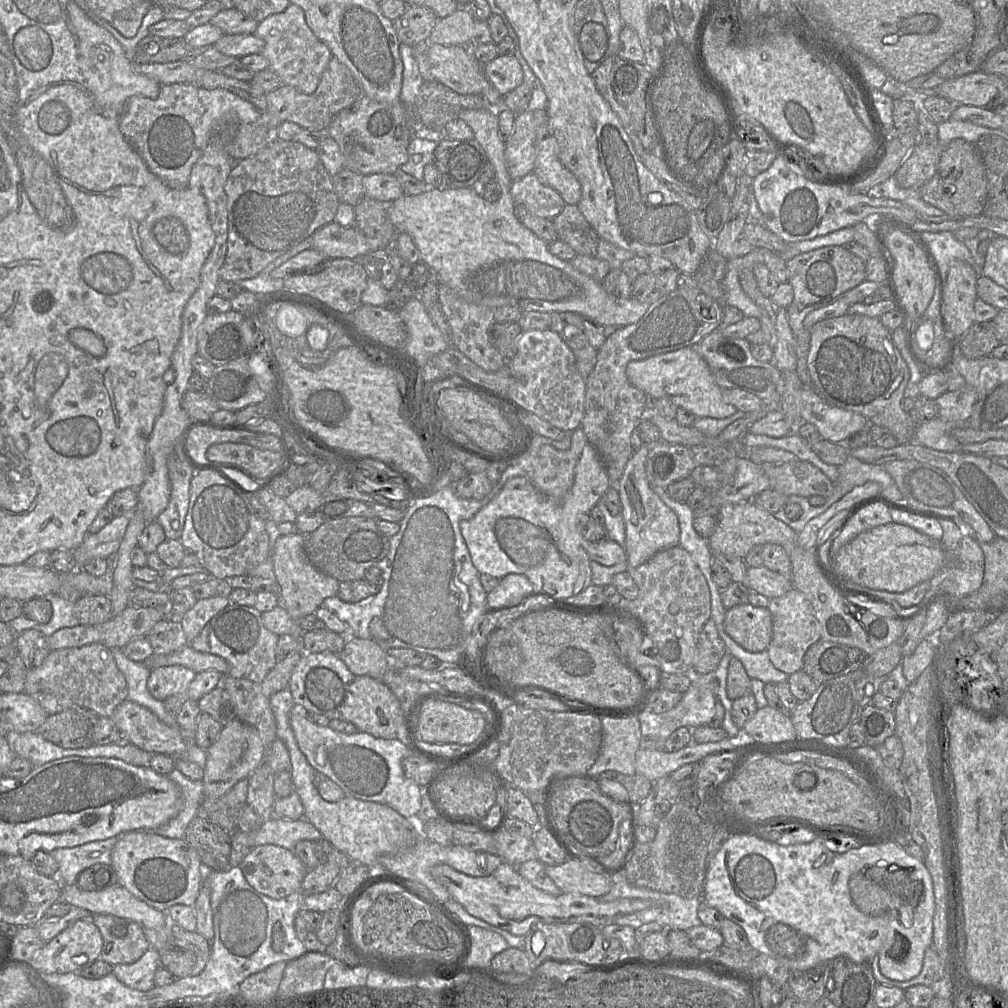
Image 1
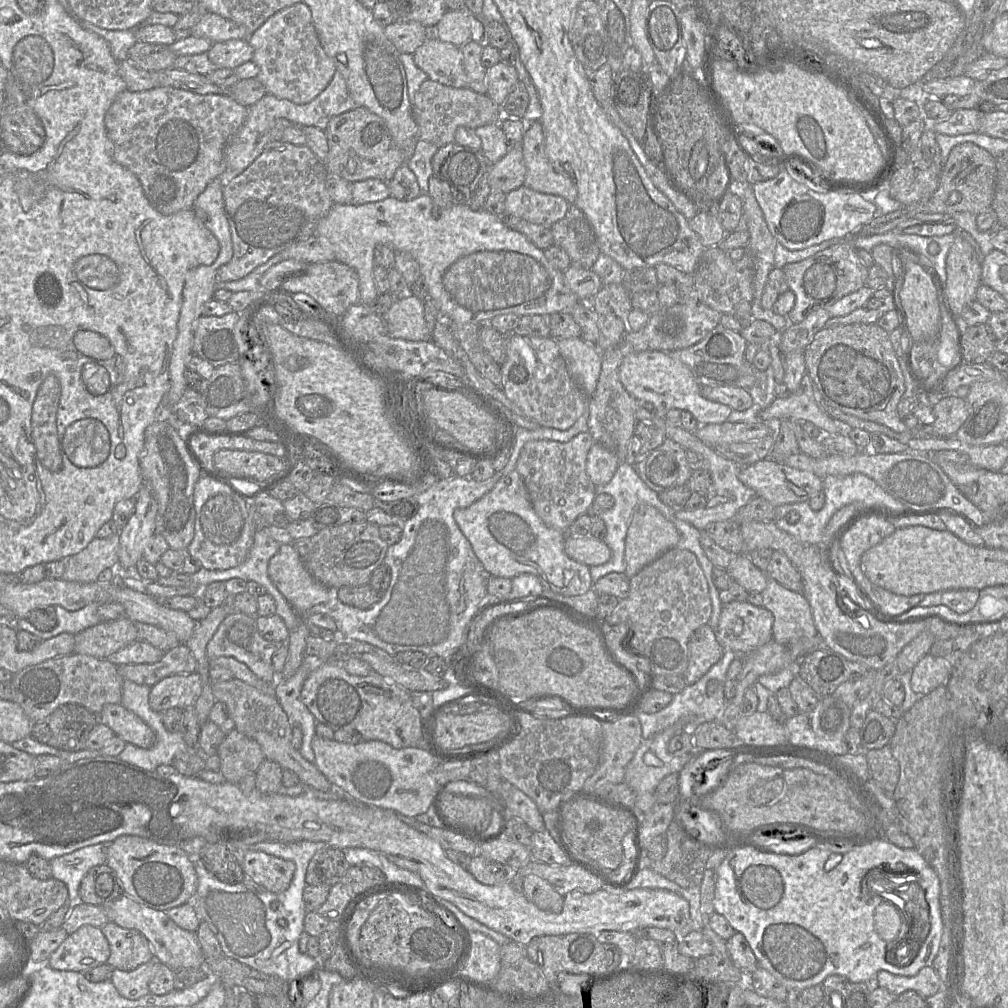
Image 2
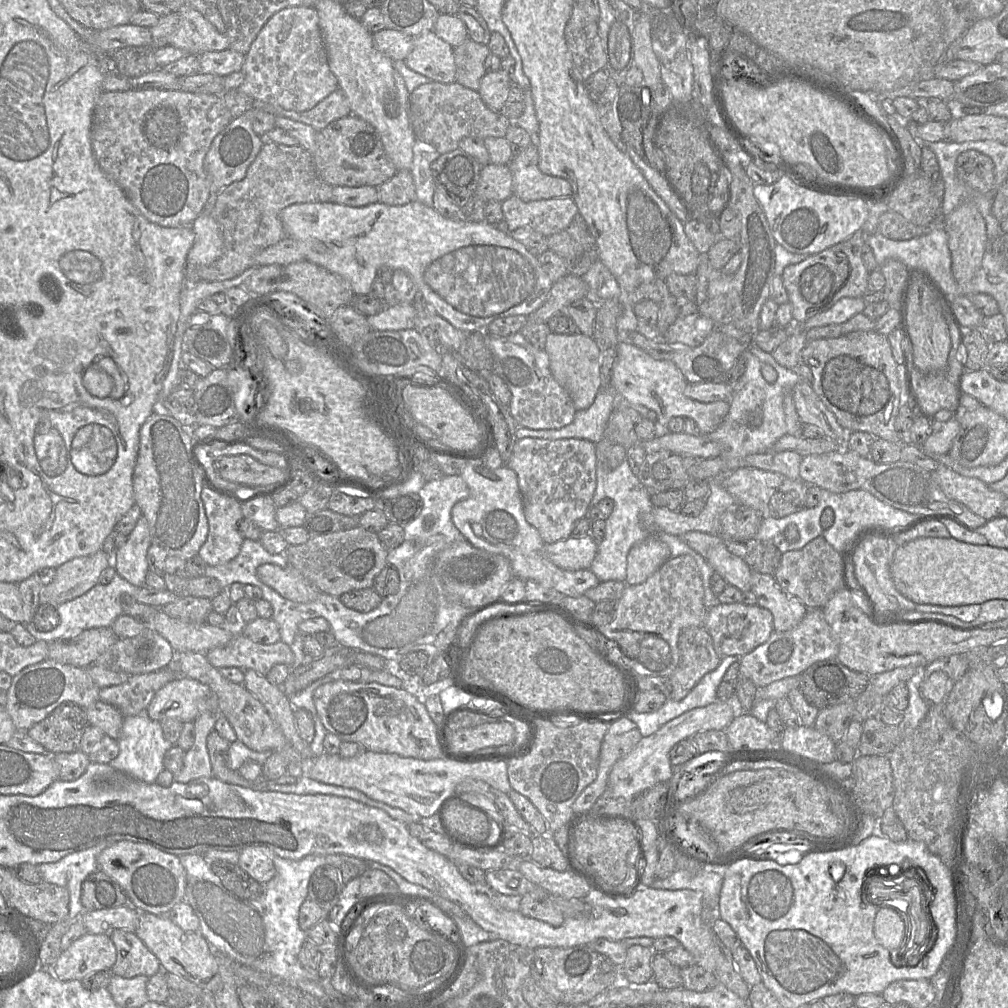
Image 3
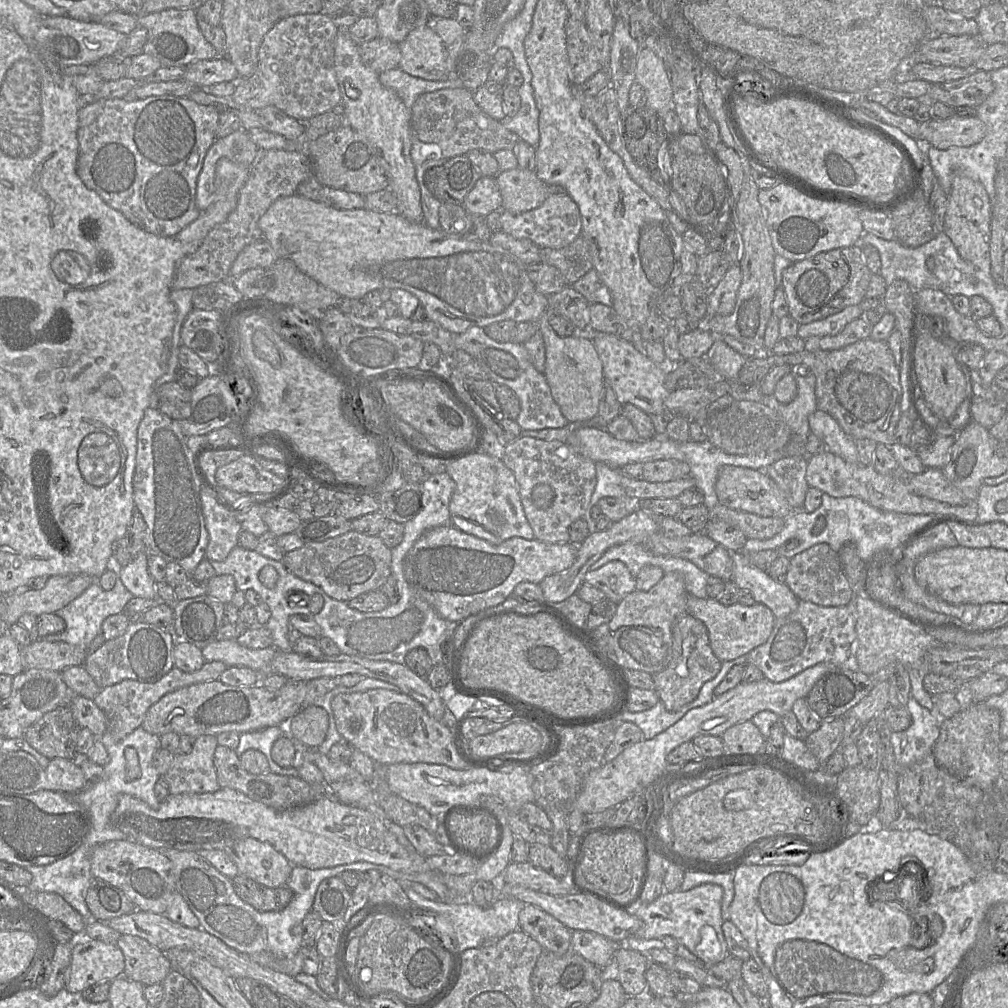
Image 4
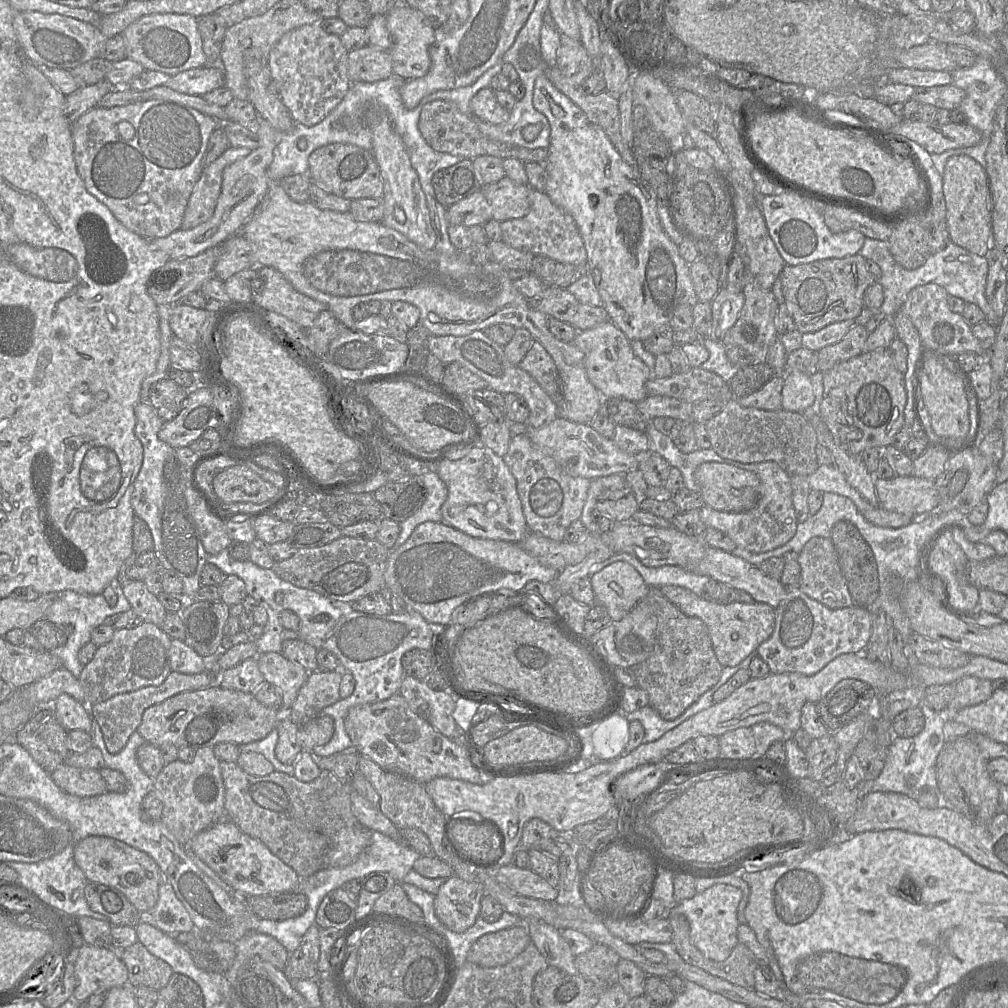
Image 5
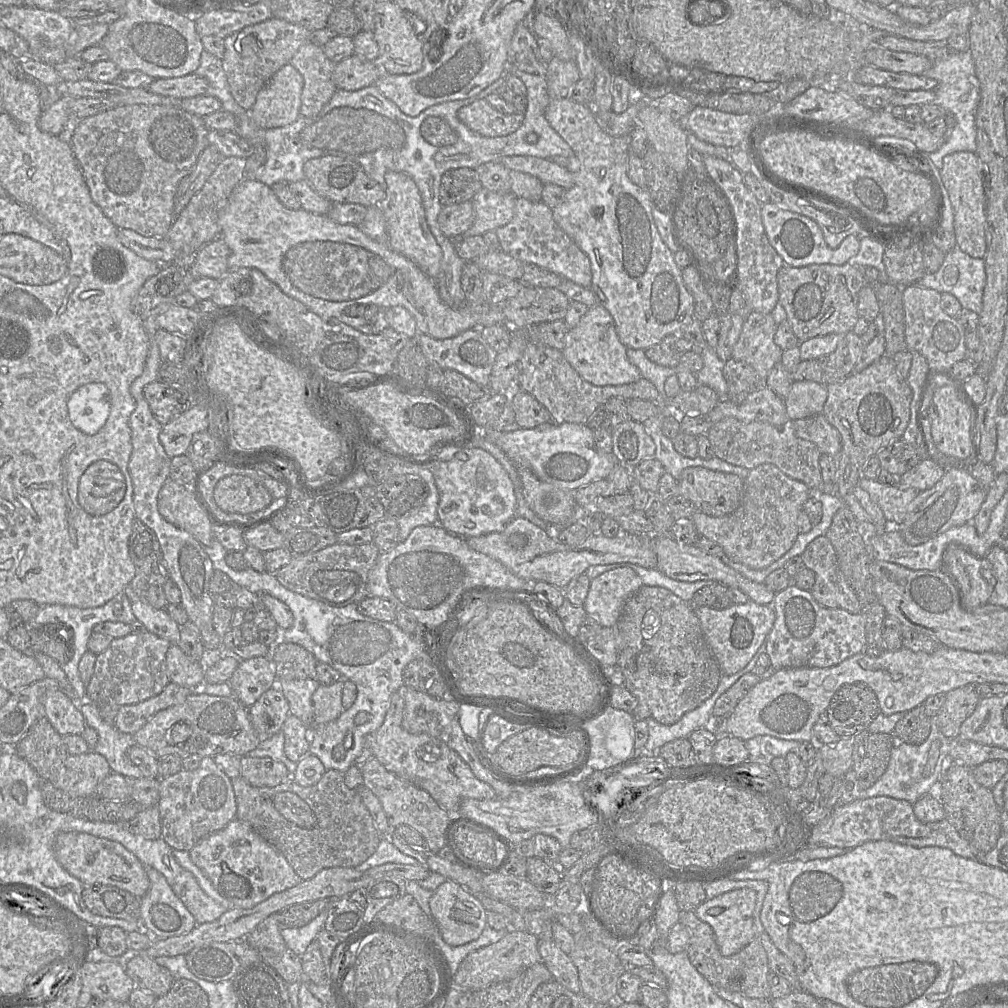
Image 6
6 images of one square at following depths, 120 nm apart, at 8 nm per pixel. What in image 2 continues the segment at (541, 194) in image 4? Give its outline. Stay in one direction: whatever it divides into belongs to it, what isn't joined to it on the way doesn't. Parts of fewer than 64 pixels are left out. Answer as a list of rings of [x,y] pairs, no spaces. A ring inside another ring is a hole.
[[[540,120],[527,124],[522,152],[526,167],[524,185],[537,192],[561,196],[570,205],[575,205],[577,187],[570,177],[558,173],[550,164]]]

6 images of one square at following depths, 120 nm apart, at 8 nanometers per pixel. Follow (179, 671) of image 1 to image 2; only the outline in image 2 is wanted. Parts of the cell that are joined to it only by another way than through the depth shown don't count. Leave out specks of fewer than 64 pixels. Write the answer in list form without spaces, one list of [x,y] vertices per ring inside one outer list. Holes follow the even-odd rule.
[[[197,672],[166,677],[153,685],[149,705],[158,713],[171,708],[185,710],[194,707],[203,688],[203,678]]]

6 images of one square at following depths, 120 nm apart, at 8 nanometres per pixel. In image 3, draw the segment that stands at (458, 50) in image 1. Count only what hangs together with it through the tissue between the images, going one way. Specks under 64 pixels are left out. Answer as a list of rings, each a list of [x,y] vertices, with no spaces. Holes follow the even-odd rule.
[[[434,31],[414,37],[413,48],[405,63],[411,70],[434,82],[449,84],[456,81],[454,48]]]

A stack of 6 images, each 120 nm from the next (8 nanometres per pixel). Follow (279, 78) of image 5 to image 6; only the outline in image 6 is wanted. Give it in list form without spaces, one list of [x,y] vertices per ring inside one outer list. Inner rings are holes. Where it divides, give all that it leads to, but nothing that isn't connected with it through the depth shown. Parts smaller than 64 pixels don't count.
[[[312,42],[303,44],[294,54],[289,64],[295,67],[304,79],[301,94],[300,116],[314,117],[338,90],[332,80],[332,74],[336,64],[327,58],[322,47]]]

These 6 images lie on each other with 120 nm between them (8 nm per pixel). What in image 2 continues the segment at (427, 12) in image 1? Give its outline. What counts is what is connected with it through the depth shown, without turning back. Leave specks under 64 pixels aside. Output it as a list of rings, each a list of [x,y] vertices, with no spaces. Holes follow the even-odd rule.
[[[393,22],[384,27],[386,37],[400,53],[413,54],[431,35],[419,22]]]

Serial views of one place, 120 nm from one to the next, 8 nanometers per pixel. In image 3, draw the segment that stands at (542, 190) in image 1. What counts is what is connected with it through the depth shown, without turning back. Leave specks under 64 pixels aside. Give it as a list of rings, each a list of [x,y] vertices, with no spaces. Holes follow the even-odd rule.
[[[514,194],[502,202],[502,212],[511,229],[531,228],[545,237],[564,230],[579,213],[572,197],[525,202]]]

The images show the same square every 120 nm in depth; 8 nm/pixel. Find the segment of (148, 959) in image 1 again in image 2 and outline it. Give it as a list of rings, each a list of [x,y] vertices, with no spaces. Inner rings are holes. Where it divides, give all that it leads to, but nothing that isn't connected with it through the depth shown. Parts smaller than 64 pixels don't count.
[[[154,958],[130,972],[114,969],[111,981],[122,997],[129,1000],[139,999],[150,993],[149,983],[161,964]]]

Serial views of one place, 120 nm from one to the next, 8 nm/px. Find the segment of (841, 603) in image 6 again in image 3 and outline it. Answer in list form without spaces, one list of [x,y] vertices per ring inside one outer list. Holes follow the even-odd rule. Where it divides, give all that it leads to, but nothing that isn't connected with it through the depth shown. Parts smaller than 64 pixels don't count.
[[[817,537],[800,550],[783,553],[773,577],[785,592],[797,597],[808,609],[822,609],[838,590],[846,588],[846,564],[823,537]]]

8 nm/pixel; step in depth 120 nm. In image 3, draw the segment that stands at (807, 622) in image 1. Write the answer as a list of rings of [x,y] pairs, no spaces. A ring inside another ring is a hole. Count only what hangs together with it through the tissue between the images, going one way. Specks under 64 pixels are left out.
[[[753,569],[751,591],[757,598],[757,604],[772,613],[775,631],[796,627],[808,611],[797,597],[785,592],[772,575],[761,574]]]

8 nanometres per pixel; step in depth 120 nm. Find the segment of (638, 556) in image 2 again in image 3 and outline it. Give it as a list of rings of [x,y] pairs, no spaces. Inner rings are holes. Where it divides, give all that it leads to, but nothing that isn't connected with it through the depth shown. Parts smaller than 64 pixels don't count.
[[[651,535],[635,544],[627,555],[627,585],[645,582],[671,557],[670,549],[658,536]]]

